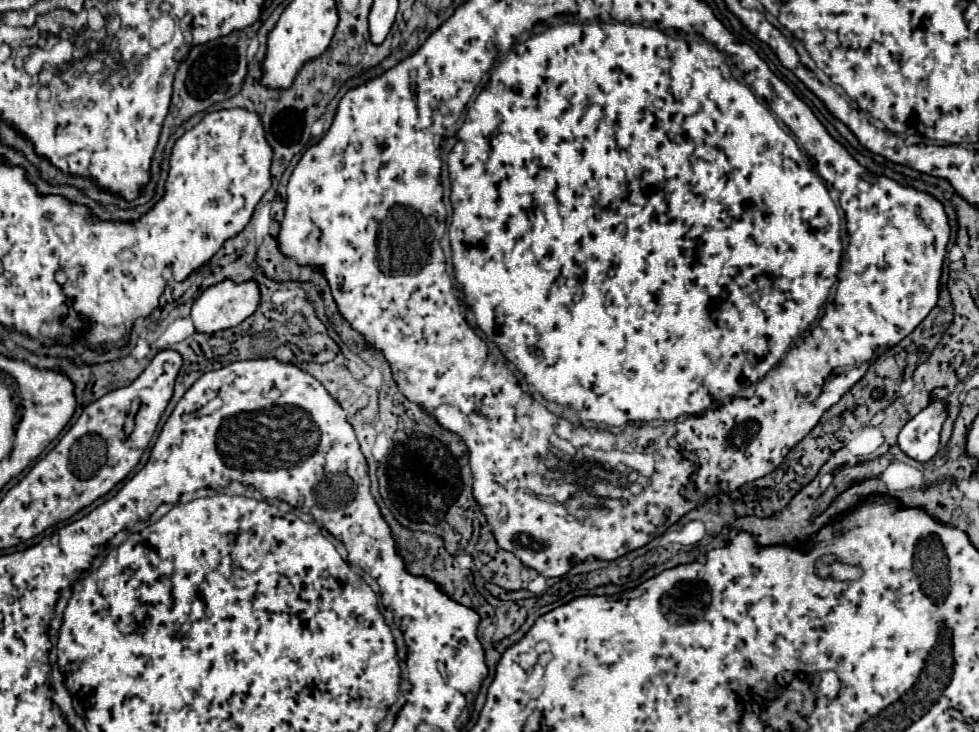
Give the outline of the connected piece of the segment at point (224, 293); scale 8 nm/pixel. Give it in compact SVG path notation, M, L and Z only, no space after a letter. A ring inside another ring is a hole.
M223 280L221 284L215 284L211 288L207 288L193 304L191 310L191 320L195 324L197 332L205 332L205 334L213 334L225 328L233 328L237 324L241 324L245 318L249 318L257 306L259 306L259 286L257 282L243 282L243 284L233 284L233 280Z

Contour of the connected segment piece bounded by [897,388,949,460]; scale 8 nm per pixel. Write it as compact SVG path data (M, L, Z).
M937 388L937 392L933 392L933 400L931 400L929 408L921 410L899 432L897 442L909 458L929 460L939 450L939 432L941 432L941 424L947 418L943 400L947 396L949 396L949 392L945 392L945 388Z

